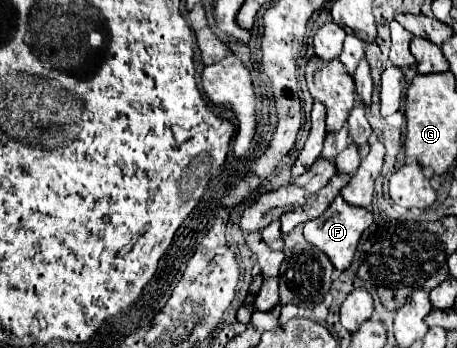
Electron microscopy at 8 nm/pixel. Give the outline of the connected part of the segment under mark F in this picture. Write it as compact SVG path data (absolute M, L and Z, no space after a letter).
M337 195L333 199L333 203L329 205L329 209L317 217L317 219L311 219L305 223L305 239L319 247L323 253L329 255L331 263L335 265L337 271L345 271L351 261L353 261L353 253L355 253L355 247L359 243L359 237L361 233L373 223L373 215L369 209L361 209L361 207L355 207L355 205L349 205L341 195Z

